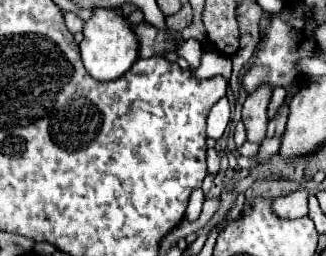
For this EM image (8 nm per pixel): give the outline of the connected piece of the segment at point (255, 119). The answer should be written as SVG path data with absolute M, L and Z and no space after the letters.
M261 85L243 103L243 123L245 123L245 131L247 131L247 141L251 141L251 143L261 143L265 139L269 99L271 99L269 87Z

